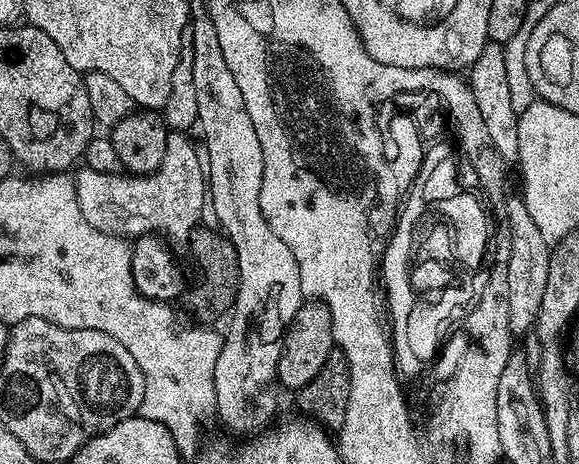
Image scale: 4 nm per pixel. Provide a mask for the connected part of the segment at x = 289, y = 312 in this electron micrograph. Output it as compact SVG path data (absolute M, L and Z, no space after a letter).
M207 18L193 21L190 26L190 35L192 37L192 49L194 50L194 86L196 87L196 93L198 94L198 128L199 131L204 131L204 144L202 140L202 148L206 153L206 184L210 189L210 210L216 214L216 220L218 223L219 231L228 236L230 242L234 244L234 249L237 250L238 254L238 267L241 270L241 280L240 285L238 286L236 303L233 305L230 311L230 319L232 321L228 324L228 332L223 333L224 345L222 346L222 354L218 354L218 364L214 366L214 390L216 391L216 402L214 405L215 415L220 415L220 420L229 428L232 432L248 432L244 434L256 434L261 430L267 429L269 425L273 423L274 417L272 415L276 412L276 392L278 393L278 381L276 378L276 367L278 366L278 358L280 357L281 352L284 351L284 335L287 334L288 328L292 325L293 318L296 317L296 311L300 308L302 303L302 293L300 291L300 275L298 274L298 262L294 262L294 254L290 254L290 246L286 246L286 242L282 242L282 238L278 238L278 234L274 234L274 230L270 230L270 226L264 220L264 215L262 214L262 206L260 205L260 195L262 194L262 174L264 173L264 163L262 162L262 145L258 143L258 134L254 131L254 121L250 119L250 113L246 110L246 102L242 99L242 90L238 90L238 82L234 82L234 74L230 74L230 66L226 66L226 58L222 58L222 46L218 42L218 30L214 30L214 22Z

